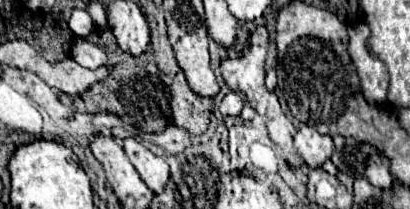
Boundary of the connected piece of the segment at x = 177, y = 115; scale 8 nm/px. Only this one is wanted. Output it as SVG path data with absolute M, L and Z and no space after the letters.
M182 71L176 73L170 85L171 110L173 124L188 129L192 135L206 131L210 122L213 99L196 95L184 77Z

